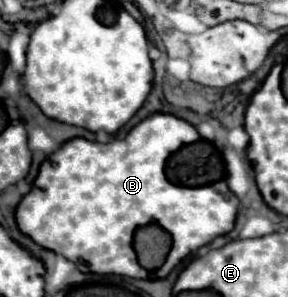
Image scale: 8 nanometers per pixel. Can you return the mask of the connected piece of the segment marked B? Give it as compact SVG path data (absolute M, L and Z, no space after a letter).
M154 113L138 123L124 139L114 139L110 143L72 139L64 143L40 165L32 191L20 201L16 209L20 233L72 263L86 263L92 273L148 279L148 271L142 269L136 261L132 235L140 225L158 223L172 237L172 249L164 261L164 267L152 273L152 277L164 279L180 261L196 253L202 245L208 245L214 237L230 233L238 211L238 197L226 185L226 169L220 151L210 141L198 139L198 131L184 119L166 113Z

